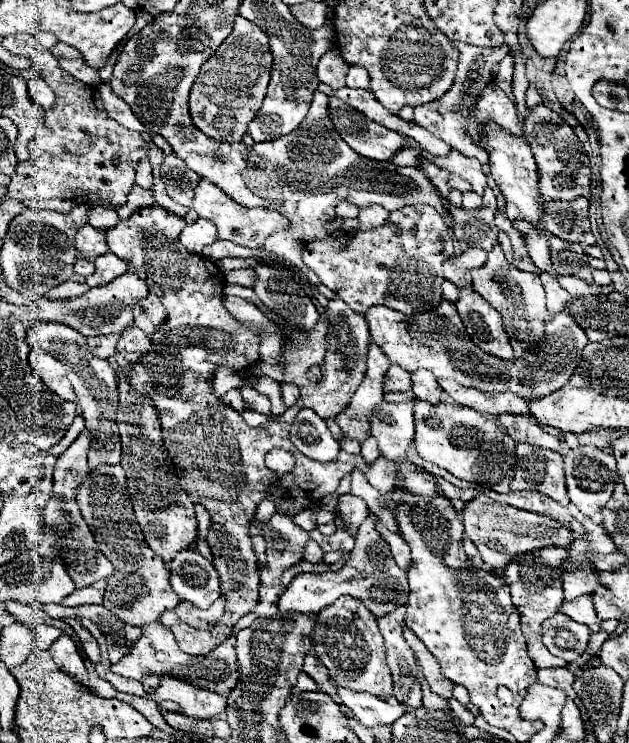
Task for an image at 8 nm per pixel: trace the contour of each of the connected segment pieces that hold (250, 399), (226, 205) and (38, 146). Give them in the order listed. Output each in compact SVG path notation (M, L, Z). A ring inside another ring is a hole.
M250 392L246 396L246 404L250 404L250 408L256 410L256 412L260 412L260 414L266 414L266 416L270 414L270 400L266 396L262 396L262 394Z
M206 178L200 180L196 194L194 194L194 206L192 206L200 218L208 218L216 224L218 228L218 238L220 240L230 240L246 248L262 248L264 240L276 232L276 230L290 230L290 220L272 208L244 208L242 204L236 204L234 200L228 200L226 194L218 186L212 186Z
M10 34L2 38L2 46L12 54L28 56L32 68L56 94L56 106L46 112L44 126L36 130L28 144L30 158L26 162L18 162L12 174L8 198L20 202L64 198L76 204L102 206L110 210L124 206L134 186L134 168L144 156L148 156L148 144L144 138L112 120L106 114L98 88L72 78L60 68L50 50L42 48L30 34Z

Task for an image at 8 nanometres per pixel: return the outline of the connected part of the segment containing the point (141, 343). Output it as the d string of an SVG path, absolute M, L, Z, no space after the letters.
M130 324L130 326L124 328L116 348L118 348L120 354L126 356L128 362L134 362L134 360L140 358L140 354L150 352L150 342L148 342L146 334L136 324Z

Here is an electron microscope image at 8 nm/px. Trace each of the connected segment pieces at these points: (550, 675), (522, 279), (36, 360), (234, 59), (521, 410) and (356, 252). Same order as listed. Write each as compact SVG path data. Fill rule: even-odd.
M554 668L554 670L538 670L538 680L542 684L548 684L548 686L554 686L554 688L560 688L564 690L566 694L570 694L572 698L576 698L576 692L572 688L574 684L574 674L568 670L568 668Z
M494 246L494 250L488 252L488 262L478 270L470 270L470 276L472 288L504 318L504 330L508 332L514 358L522 358L526 352L534 352L544 338L544 328L548 320L546 292L540 278L530 272L520 272L518 268L508 264L500 246Z
M32 348L30 350L30 364L32 368L40 374L40 378L44 380L44 384L56 392L60 398L68 400L68 402L74 402L74 390L72 390L72 384L68 382L66 378L66 370L64 366L60 364L60 360L52 358L52 354L48 354L46 350L42 348Z
M238 16L232 34L202 64L200 74L192 86L190 92L192 122L210 138L218 138L222 142L234 142L234 140L242 142L248 122L256 116L266 96L266 88L262 92L262 82L252 80L252 64L256 66L256 72L260 72L266 62L270 62L270 70L272 70L272 52L268 44L268 34L264 34L256 24L250 24L246 18ZM264 54L270 60L266 60Z
M438 380L442 390L446 394L450 394L450 398L462 406L470 406L482 414L488 414L488 416L500 416L500 414L520 414L520 416L526 416L526 418L532 418L530 414L530 400L528 398L520 398L516 394L510 394L510 392L480 392L476 388L466 388L466 386L460 386L458 382L454 380Z
M429 205L406 206L398 212L390 214L390 222L380 228L370 230L356 230L354 234L346 234L348 244L342 246L332 236L326 236L322 240L308 240L302 246L302 260L306 266L320 278L324 286L338 292L338 296L356 312L364 314L368 306L384 304L394 310L400 310L404 314L414 314L420 310L428 310L430 306L440 304L442 298L442 264L454 254L454 240L450 230L440 213ZM392 226L400 226L402 234L396 236Z

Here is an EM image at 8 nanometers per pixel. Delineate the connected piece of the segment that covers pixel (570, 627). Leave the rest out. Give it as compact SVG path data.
M558 612L548 622L544 622L544 646L558 658L574 662L580 654L586 652L592 630Z

